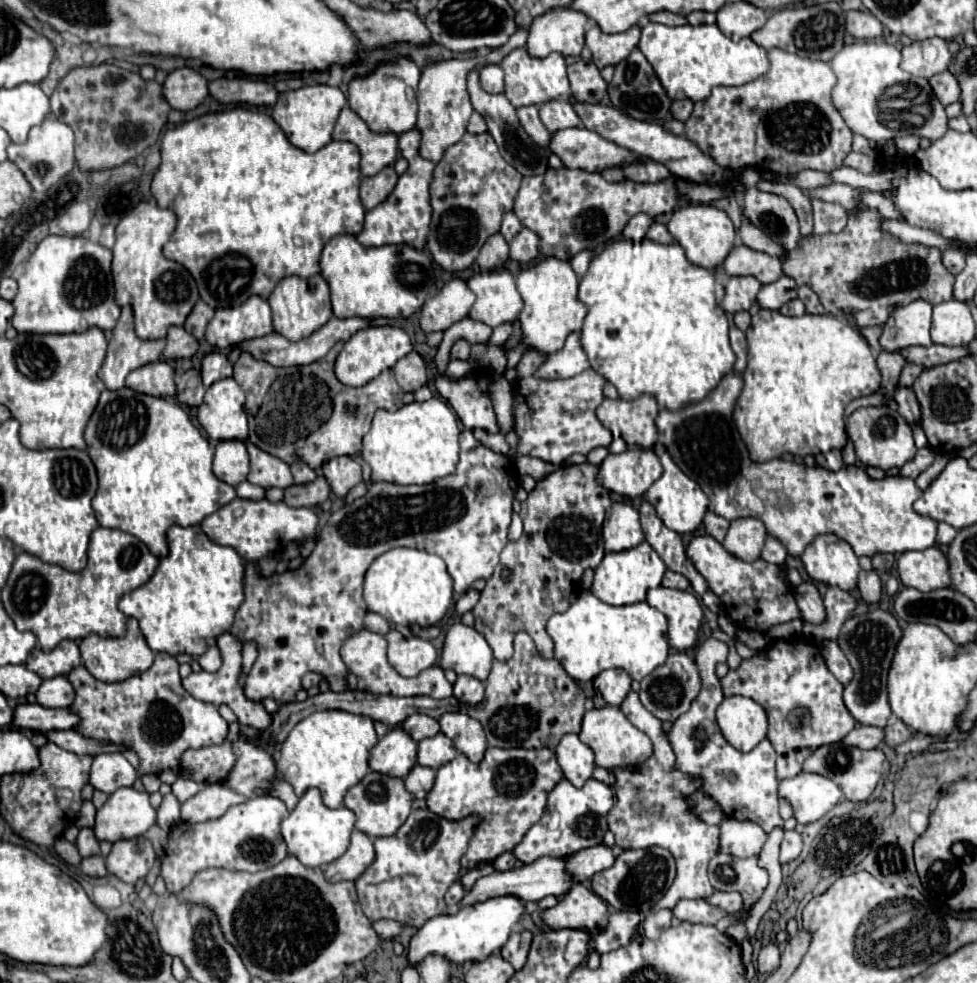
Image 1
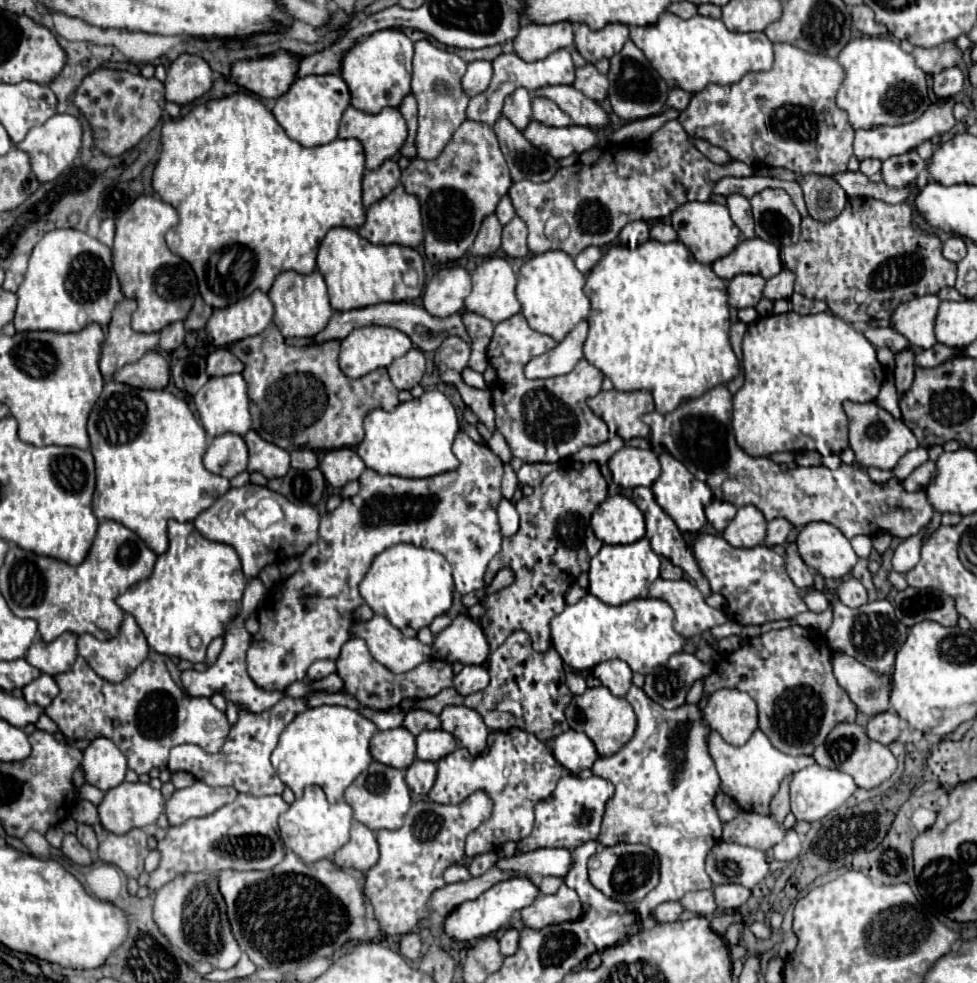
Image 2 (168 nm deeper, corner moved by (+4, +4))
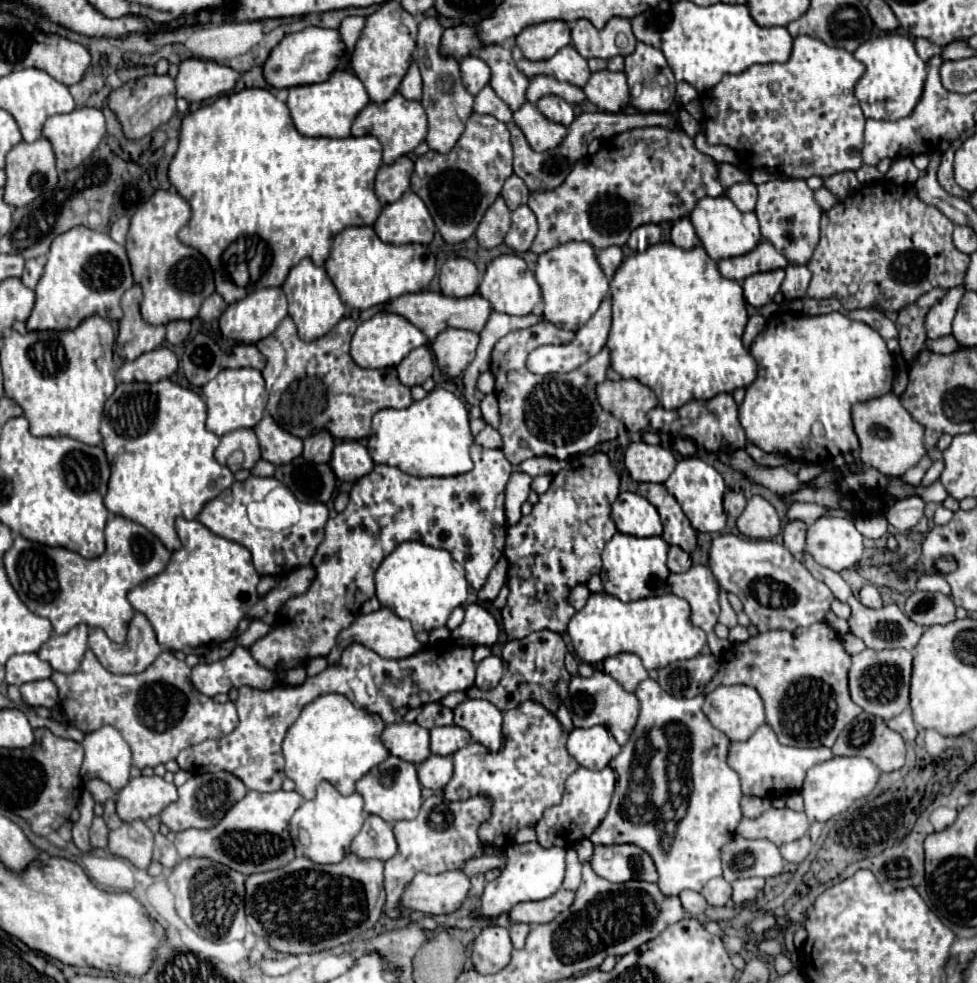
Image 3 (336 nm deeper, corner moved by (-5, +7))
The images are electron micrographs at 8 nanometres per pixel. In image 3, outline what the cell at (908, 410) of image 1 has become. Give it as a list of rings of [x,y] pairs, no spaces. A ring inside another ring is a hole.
[[[932,289],[912,305],[906,305],[896,319],[896,329],[898,329],[898,341],[900,349],[906,361],[914,361],[918,351],[924,347],[926,341],[926,329],[924,329],[924,317],[928,309],[944,295],[944,289]]]

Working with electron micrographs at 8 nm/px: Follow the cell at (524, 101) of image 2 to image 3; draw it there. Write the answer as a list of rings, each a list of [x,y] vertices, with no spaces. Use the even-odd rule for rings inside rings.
[[[488,45],[478,49],[478,57],[482,61],[488,61],[488,67],[492,69],[492,81],[490,87],[496,91],[496,95],[508,103],[512,111],[520,109],[526,103],[526,89],[528,89],[528,77],[516,69],[516,61],[512,57],[512,51],[504,45]]]

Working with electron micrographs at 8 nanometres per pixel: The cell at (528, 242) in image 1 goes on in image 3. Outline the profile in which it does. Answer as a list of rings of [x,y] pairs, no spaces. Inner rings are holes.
[[[520,205],[512,211],[512,227],[506,233],[504,241],[516,253],[524,253],[530,249],[536,231],[538,231],[536,215],[532,213],[532,209],[528,209],[528,205]]]

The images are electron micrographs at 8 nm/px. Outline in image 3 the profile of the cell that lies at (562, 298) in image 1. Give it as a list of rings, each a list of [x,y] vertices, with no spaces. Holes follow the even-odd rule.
[[[568,241],[568,245],[558,245],[548,253],[542,253],[536,261],[536,279],[542,287],[544,299],[544,317],[560,325],[562,329],[576,331],[596,313],[602,299],[608,295],[608,279],[600,269],[596,259],[596,249],[586,241]]]

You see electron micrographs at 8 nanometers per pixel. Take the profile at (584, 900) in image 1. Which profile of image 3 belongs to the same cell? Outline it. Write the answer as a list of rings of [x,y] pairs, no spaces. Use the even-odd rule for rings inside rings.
[[[560,889],[558,893],[554,893],[552,897],[548,897],[544,901],[528,901],[528,903],[514,905],[508,911],[508,917],[510,917],[510,923],[540,925],[540,923],[552,921],[558,913],[568,909],[572,905],[572,901],[574,901],[574,891]]]

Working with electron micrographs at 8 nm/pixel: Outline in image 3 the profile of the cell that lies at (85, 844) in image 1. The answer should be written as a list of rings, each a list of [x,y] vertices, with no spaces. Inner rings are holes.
[[[94,817],[92,829],[90,829],[90,843],[92,847],[98,847],[98,849],[106,849],[108,845],[108,827],[102,817]]]

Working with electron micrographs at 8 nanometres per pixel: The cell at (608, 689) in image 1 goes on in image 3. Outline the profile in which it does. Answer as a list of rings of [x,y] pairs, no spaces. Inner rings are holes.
[[[618,653],[604,661],[604,671],[612,675],[626,691],[634,691],[638,683],[648,679],[648,673],[634,653]]]

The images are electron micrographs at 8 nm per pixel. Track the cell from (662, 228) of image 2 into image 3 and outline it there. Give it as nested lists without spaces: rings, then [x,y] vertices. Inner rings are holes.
[[[688,217],[684,219],[678,219],[674,225],[672,225],[672,243],[680,249],[692,249],[696,247],[700,241],[698,241],[698,235],[694,231],[694,225]]]

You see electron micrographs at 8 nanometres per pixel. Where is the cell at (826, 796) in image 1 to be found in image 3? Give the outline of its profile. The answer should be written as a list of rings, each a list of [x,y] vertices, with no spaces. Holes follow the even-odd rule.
[[[834,757],[830,761],[824,761],[816,767],[812,767],[806,775],[802,797],[804,797],[804,813],[808,819],[814,821],[828,821],[836,817],[838,813],[846,811],[854,801],[866,797],[878,783],[880,769],[872,765],[866,757]]]

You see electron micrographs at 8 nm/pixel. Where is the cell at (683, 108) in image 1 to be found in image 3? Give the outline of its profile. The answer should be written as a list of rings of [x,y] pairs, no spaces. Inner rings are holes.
[[[678,83],[678,87],[676,87],[676,99],[682,103],[682,105],[686,105],[686,103],[690,103],[692,99],[696,99],[698,97],[698,91],[692,87],[692,85],[688,85],[688,83]]]

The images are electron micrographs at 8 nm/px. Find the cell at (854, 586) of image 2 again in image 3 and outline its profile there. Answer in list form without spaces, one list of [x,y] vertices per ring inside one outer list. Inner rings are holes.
[[[864,585],[860,589],[858,597],[860,597],[860,603],[870,607],[870,609],[880,609],[882,607],[882,597],[880,597],[880,593],[878,593],[878,589],[874,585]]]

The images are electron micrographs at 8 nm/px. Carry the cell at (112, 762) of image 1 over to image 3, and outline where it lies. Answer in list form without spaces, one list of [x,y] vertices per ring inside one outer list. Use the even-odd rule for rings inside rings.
[[[104,725],[92,733],[86,733],[82,739],[84,763],[82,779],[100,777],[112,789],[122,789],[130,779],[132,753],[128,743],[122,739],[120,731],[110,725]]]

